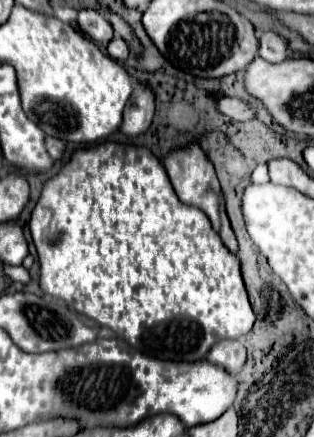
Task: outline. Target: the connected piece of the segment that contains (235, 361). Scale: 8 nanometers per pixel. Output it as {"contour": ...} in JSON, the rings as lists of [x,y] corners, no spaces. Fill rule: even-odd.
{"contour":[[[238,341],[238,343],[218,343],[218,347],[210,349],[210,353],[206,355],[206,361],[222,367],[232,377],[236,377],[246,363],[246,349],[244,349],[242,341]]]}

